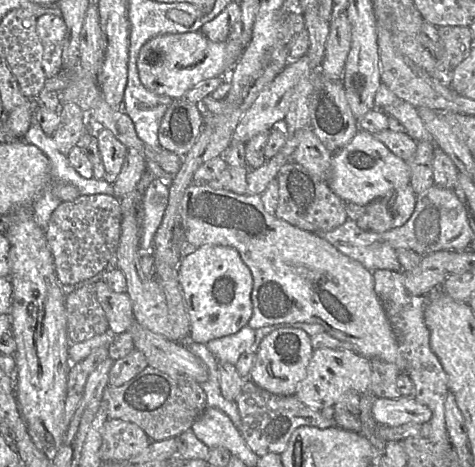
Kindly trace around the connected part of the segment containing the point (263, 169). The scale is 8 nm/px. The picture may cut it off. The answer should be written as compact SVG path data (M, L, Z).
M299 137L287 139L285 145L272 158L268 159L262 166L249 170L247 175L248 195L262 195L268 184L275 178L280 169L292 160L292 153L299 144Z

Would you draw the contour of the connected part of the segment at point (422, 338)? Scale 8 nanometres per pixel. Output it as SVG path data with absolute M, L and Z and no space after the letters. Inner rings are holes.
M377 269L372 271L375 292L380 299L393 333L398 343L396 365L400 372L406 373L414 386L414 398L427 406L432 415L424 423L411 423L398 426L378 425L376 434L384 441L403 441L408 437L426 438L431 441L447 441L448 433L445 425L444 403L449 392L447 375L430 347L430 332L424 319L424 311L428 304L428 296L414 296L407 292L401 271Z

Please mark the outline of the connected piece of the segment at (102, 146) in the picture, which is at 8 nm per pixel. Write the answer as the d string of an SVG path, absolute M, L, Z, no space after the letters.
M98 128L95 135L104 166L104 180L113 184L121 171L128 148L107 129Z

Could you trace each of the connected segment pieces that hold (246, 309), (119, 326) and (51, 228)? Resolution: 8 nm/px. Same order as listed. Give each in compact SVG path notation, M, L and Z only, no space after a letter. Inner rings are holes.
M223 245L199 247L181 259L178 278L190 321L190 342L206 344L212 339L235 334L248 324L253 314L253 277L235 248Z
M104 280L95 282L94 287L96 297L107 317L109 330L114 334L129 330L134 322L134 316L128 294L112 291Z
M80 195L74 200L60 203L45 231L60 284L85 281L107 267L119 246L122 218L121 201L114 195Z

